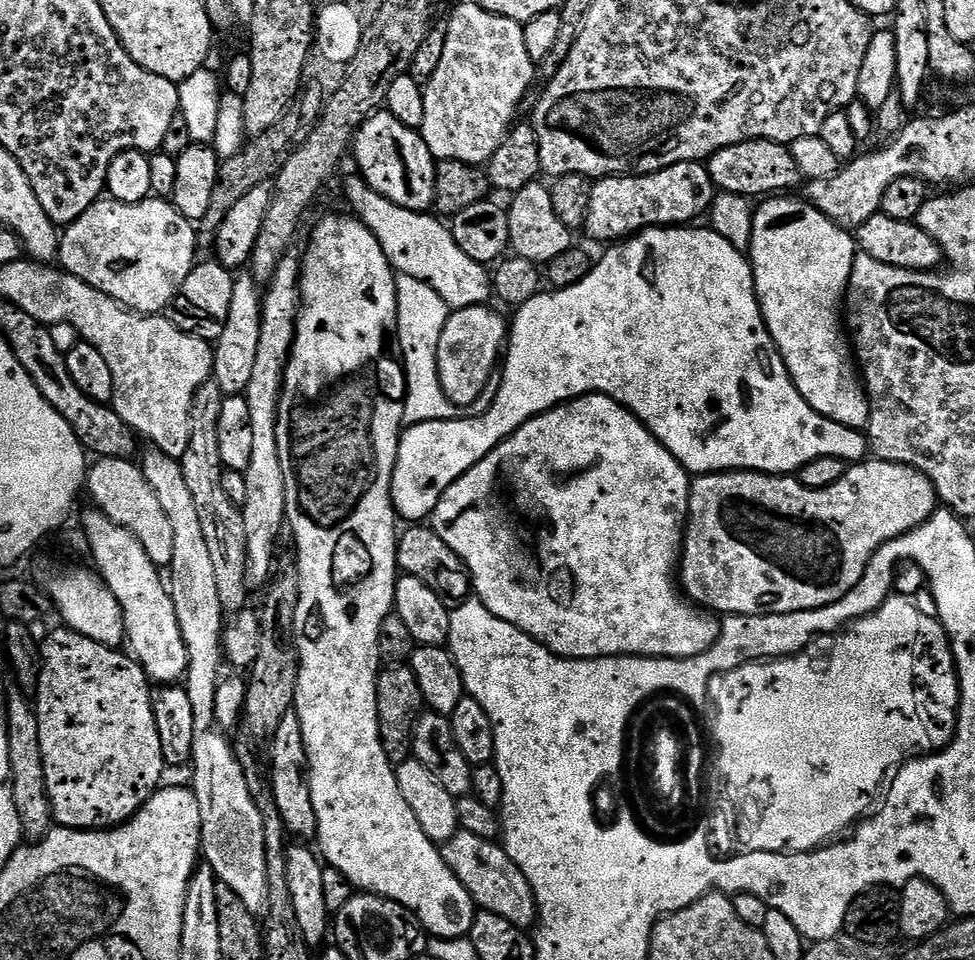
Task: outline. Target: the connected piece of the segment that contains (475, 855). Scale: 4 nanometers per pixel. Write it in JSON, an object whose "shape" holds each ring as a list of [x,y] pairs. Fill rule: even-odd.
{"shape":[[[461,830],[442,845],[442,851],[446,866],[450,866],[450,870],[454,870],[454,878],[466,886],[466,894],[470,894],[472,903],[479,911],[498,914],[498,918],[506,918],[506,922],[525,930],[535,925],[534,890],[530,882],[526,882],[526,874],[522,874],[510,854],[506,854],[503,843],[478,838],[478,834]]]}

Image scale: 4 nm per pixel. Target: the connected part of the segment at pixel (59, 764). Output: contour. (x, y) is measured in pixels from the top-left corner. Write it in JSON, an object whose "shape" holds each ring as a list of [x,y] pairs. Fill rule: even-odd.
{"shape":[[[67,626],[59,627],[53,627],[40,645],[40,685],[34,693],[52,818],[62,828],[114,828],[125,824],[158,791],[166,773],[152,709],[154,692],[143,666],[131,655],[123,656],[123,651],[102,646]]]}

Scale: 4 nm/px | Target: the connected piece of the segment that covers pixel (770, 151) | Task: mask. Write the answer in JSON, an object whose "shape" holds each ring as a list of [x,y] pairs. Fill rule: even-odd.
{"shape":[[[747,140],[726,146],[708,157],[706,167],[719,191],[747,198],[768,198],[773,194],[784,194],[805,183],[802,170],[798,170],[798,162],[794,162],[792,157],[791,147],[779,144],[777,140]]]}

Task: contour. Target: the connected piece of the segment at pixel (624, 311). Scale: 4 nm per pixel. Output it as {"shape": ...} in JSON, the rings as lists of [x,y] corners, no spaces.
{"shape":[[[653,226],[636,233],[635,236],[617,243],[601,260],[593,263],[590,274],[569,288],[559,290],[544,290],[540,295],[530,298],[521,308],[515,309],[513,320],[510,320],[510,335],[506,340],[506,359],[503,361],[504,377],[498,396],[488,405],[488,412],[473,415],[470,420],[423,420],[403,429],[398,450],[398,462],[394,466],[392,479],[392,504],[396,508],[397,517],[408,519],[408,522],[424,522],[431,517],[438,506],[440,496],[462,474],[466,474],[479,460],[486,458],[501,444],[513,436],[527,420],[541,416],[551,408],[558,408],[569,403],[577,396],[587,396],[590,392],[601,392],[604,396],[614,398],[627,410],[632,412],[654,434],[654,438],[685,468],[689,474],[711,474],[714,472],[731,472],[747,470],[749,472],[767,472],[769,474],[796,474],[806,462],[814,462],[818,458],[838,458],[845,462],[860,462],[869,455],[867,435],[861,429],[847,428],[822,414],[818,414],[802,398],[800,391],[794,386],[788,368],[772,341],[770,330],[764,321],[760,309],[760,300],[756,296],[756,283],[752,277],[752,265],[749,257],[739,252],[715,232],[711,226]]]}

